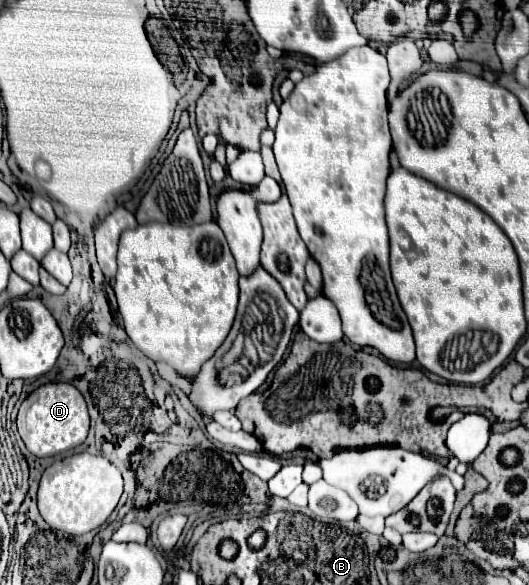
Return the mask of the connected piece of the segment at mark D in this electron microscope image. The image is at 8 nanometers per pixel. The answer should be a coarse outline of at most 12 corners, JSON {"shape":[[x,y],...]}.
{"shape":[[46,383],[18,411],[36,457],[86,441],[90,417],[70,383]]}

